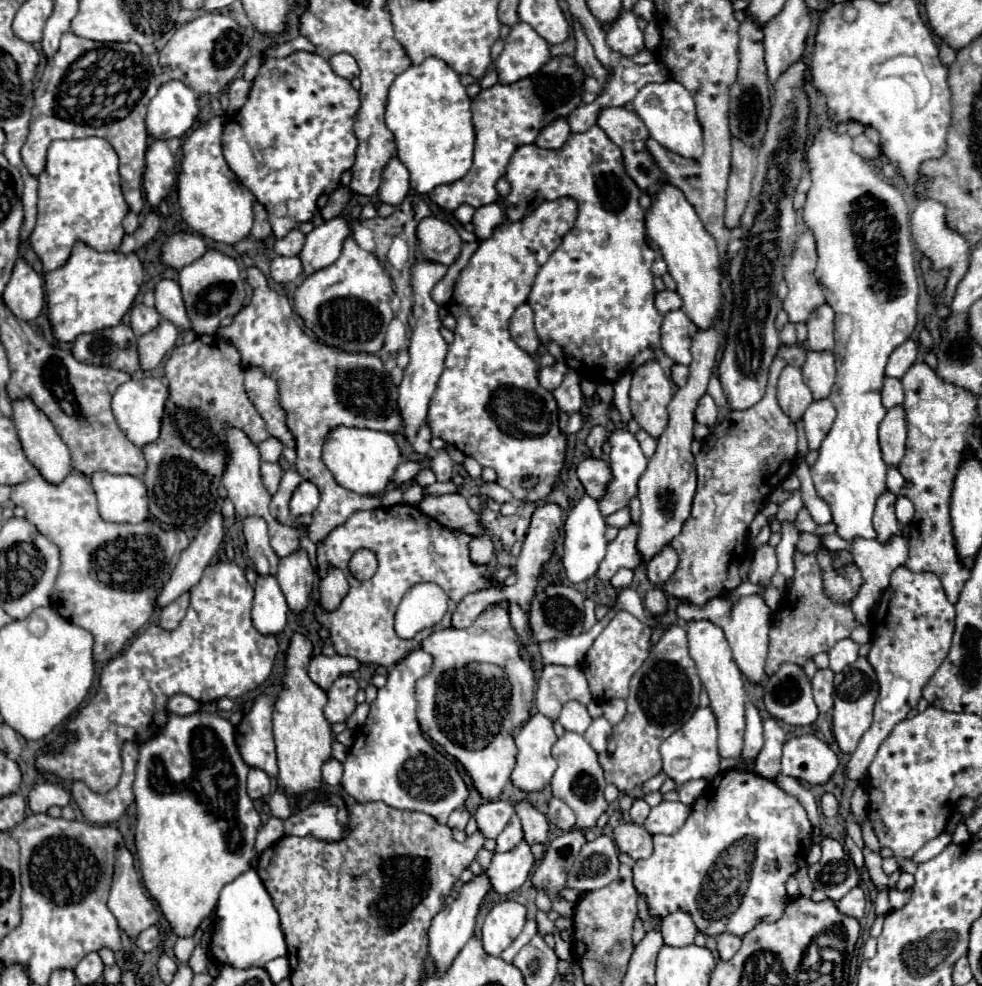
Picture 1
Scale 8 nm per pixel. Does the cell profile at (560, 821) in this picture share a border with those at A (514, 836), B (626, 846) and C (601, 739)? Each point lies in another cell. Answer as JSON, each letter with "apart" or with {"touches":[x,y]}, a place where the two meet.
{"A":"apart","B":"apart","C":"apart"}

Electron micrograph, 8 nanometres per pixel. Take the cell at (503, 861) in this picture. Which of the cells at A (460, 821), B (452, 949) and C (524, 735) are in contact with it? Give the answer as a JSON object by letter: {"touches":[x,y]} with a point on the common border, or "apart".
{"A":"apart","B":{"touches":[489,879]},"C":"apart"}

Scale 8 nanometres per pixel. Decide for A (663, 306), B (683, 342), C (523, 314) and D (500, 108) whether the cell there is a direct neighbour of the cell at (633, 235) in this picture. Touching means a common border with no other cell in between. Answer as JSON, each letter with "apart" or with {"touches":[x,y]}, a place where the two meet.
{"A":{"touches":[655,305]},"B":{"touches":[660,331]},"C":{"touches":[534,323]},"D":{"touches":[513,152]}}

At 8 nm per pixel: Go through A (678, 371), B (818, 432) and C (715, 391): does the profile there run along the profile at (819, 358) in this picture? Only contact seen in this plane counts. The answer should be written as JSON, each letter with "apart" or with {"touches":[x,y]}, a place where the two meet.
{"A":"apart","B":{"touches":[821,398]},"C":"apart"}

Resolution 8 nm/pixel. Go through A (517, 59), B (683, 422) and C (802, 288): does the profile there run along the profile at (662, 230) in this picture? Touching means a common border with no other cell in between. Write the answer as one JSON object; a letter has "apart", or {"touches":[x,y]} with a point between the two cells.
{"A":"apart","B":{"touches":[710,325]},"C":"apart"}

